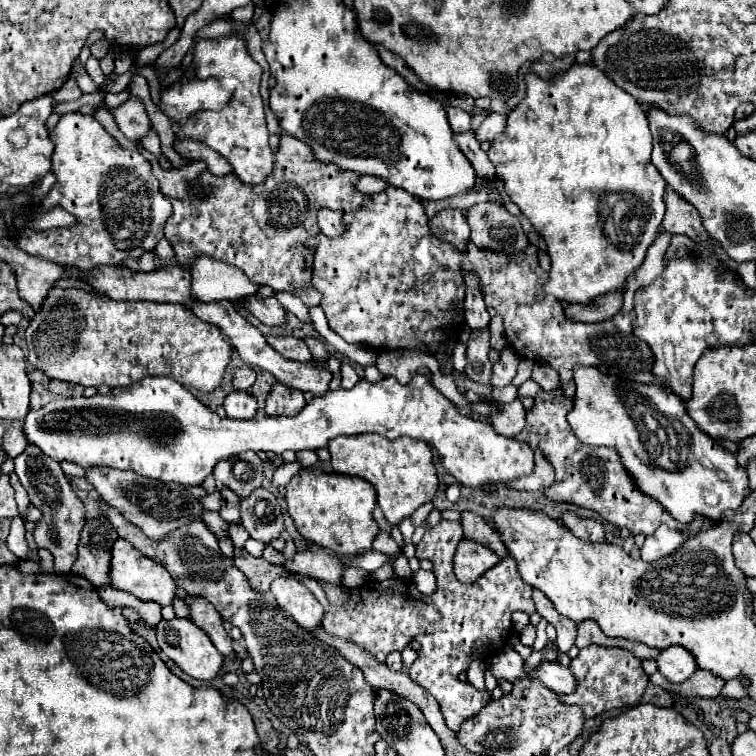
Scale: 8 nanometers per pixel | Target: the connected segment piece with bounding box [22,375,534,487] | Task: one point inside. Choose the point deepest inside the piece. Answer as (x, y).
(156, 428)

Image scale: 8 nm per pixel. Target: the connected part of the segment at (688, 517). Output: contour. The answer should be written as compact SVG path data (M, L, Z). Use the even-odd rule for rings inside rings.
M576 367L574 381L576 397L574 409L568 413L568 423L576 437L586 445L604 445L616 449L634 485L648 497L656 499L676 521L680 521L682 525L690 525L696 515L702 515L712 523L720 523L724 511L740 509L744 497L750 493L746 469L738 465L736 453L720 447L718 441L710 439L696 427L696 423L686 413L686 407L680 397L674 395L668 387L662 387L658 383L632 383L632 405L628 407L626 383L602 375L594 367Z

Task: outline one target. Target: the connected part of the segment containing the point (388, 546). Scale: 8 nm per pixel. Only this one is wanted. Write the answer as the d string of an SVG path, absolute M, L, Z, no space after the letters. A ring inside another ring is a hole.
M380 531L376 541L374 541L374 551L382 551L382 553L388 553L388 555L398 555L400 553L400 547L398 543L390 537L388 531Z

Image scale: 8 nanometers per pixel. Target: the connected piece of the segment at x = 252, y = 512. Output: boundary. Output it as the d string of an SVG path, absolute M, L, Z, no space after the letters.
M256 489L256 493L252 493L252 497L242 499L242 525L250 533L252 539L262 541L262 543L270 543L272 539L282 537L282 533L284 533L284 515L282 515L278 499L268 489Z

